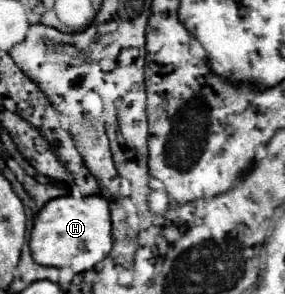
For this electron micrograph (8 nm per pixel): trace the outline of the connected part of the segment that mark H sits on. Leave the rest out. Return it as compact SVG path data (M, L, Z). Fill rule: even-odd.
M91 195L91 197L57 197L51 199L35 217L35 225L31 231L31 255L39 265L53 265L53 267L71 267L75 273L83 273L93 269L101 259L107 257L111 251L111 221L109 221L109 207L105 197Z

